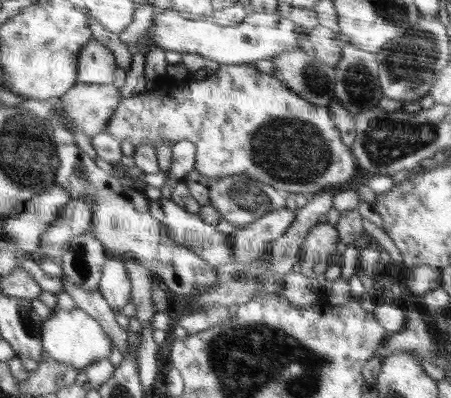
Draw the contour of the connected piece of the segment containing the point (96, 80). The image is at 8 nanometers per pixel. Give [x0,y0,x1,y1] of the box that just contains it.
[77,38,117,84]

